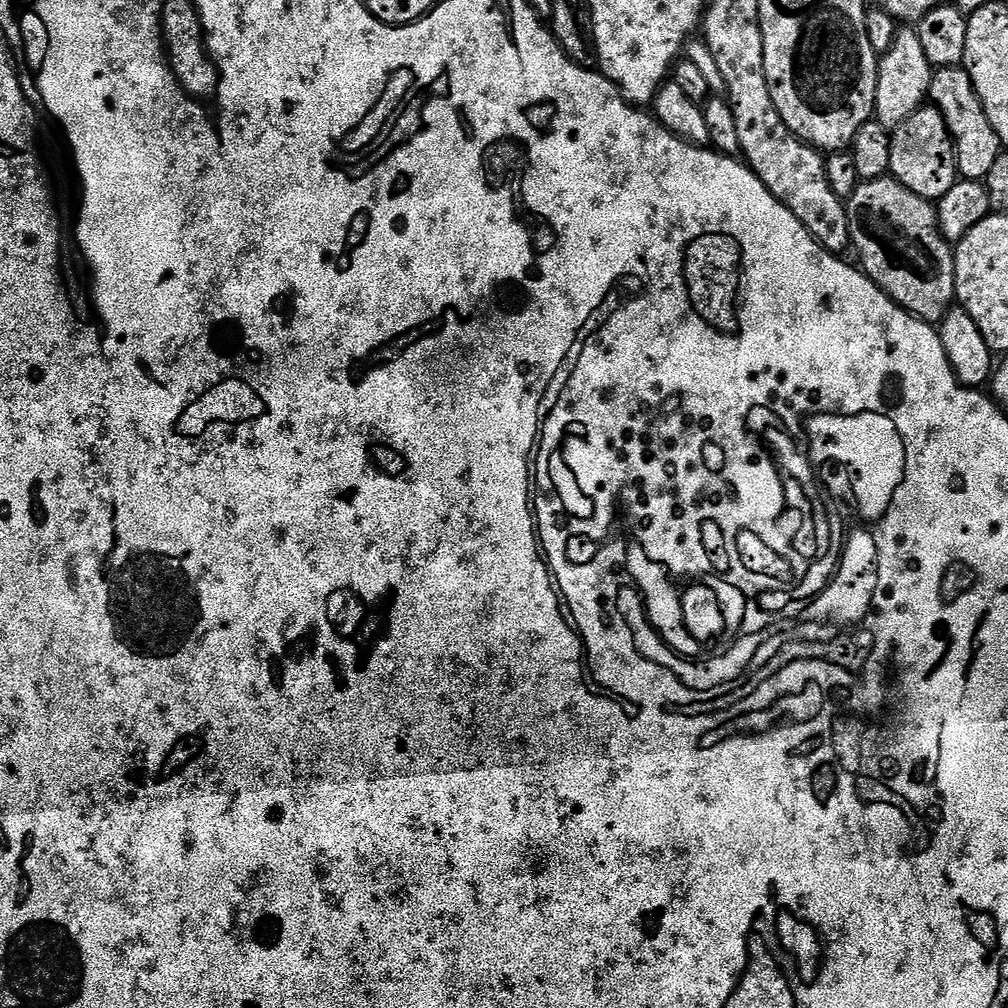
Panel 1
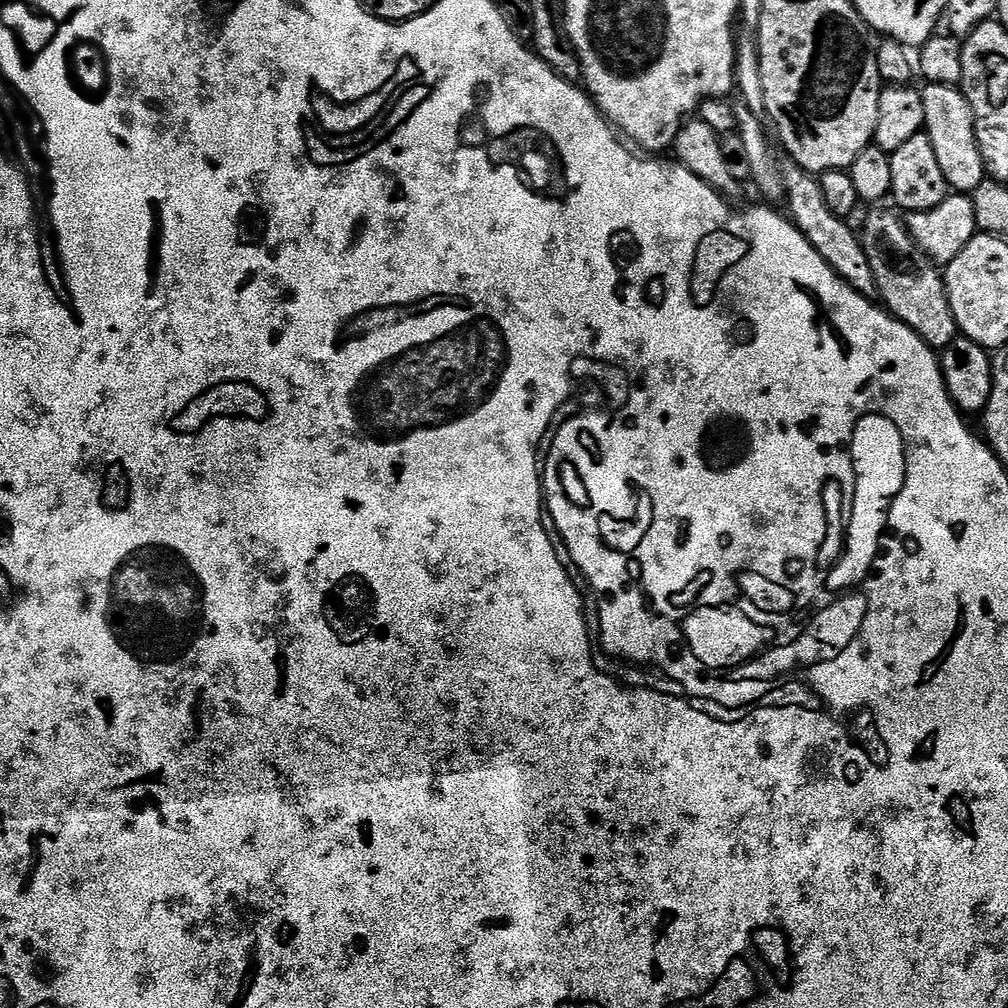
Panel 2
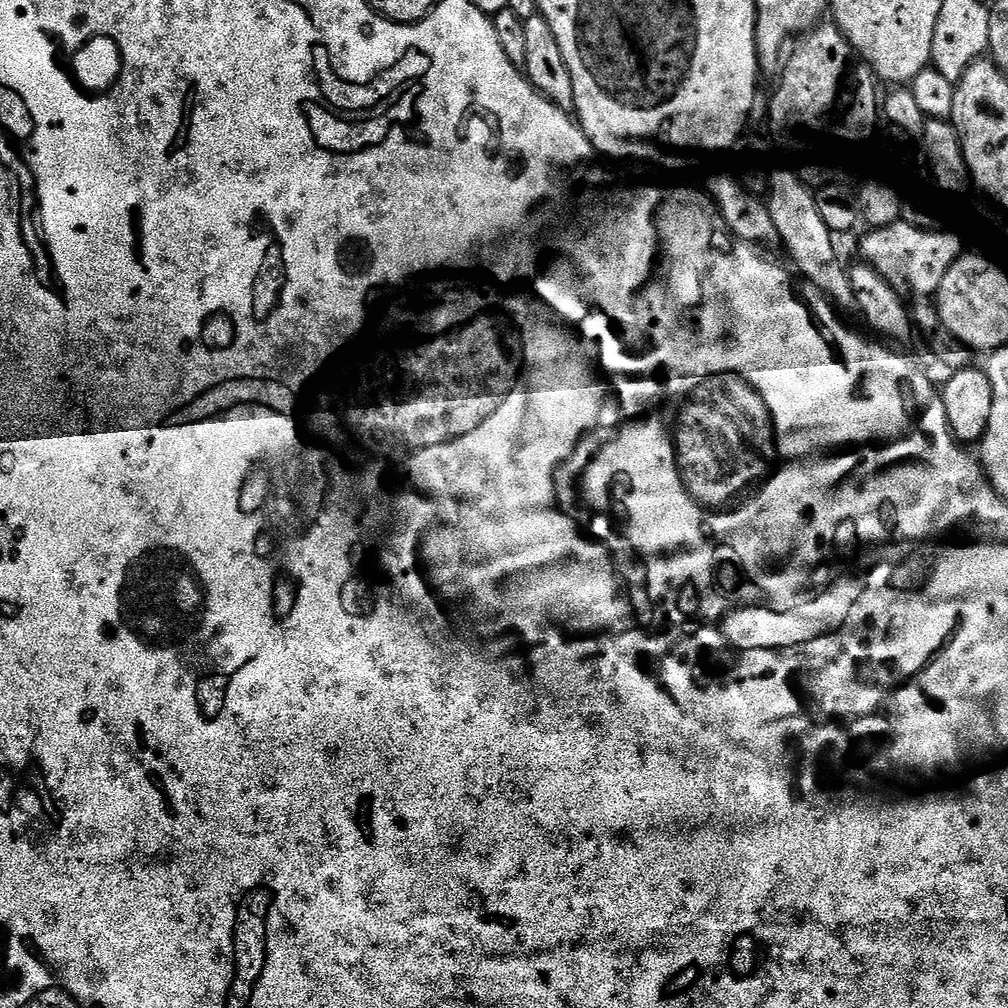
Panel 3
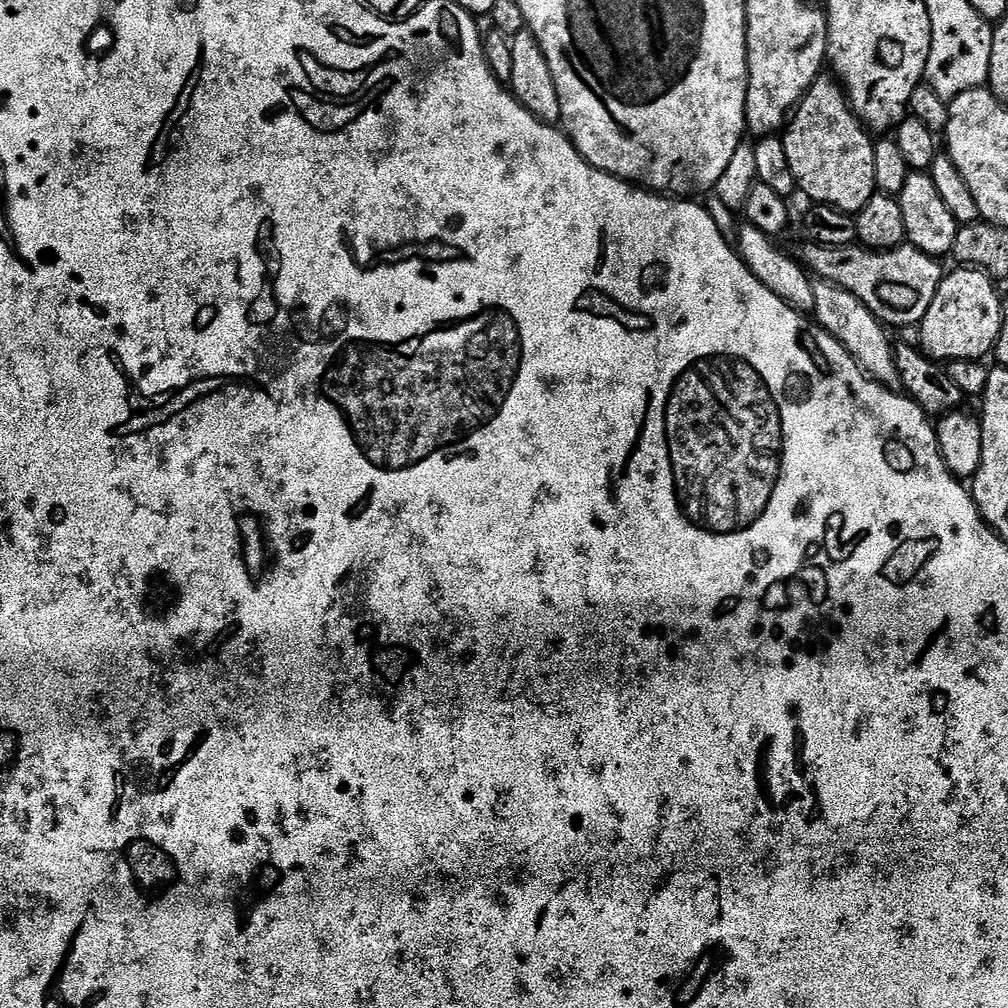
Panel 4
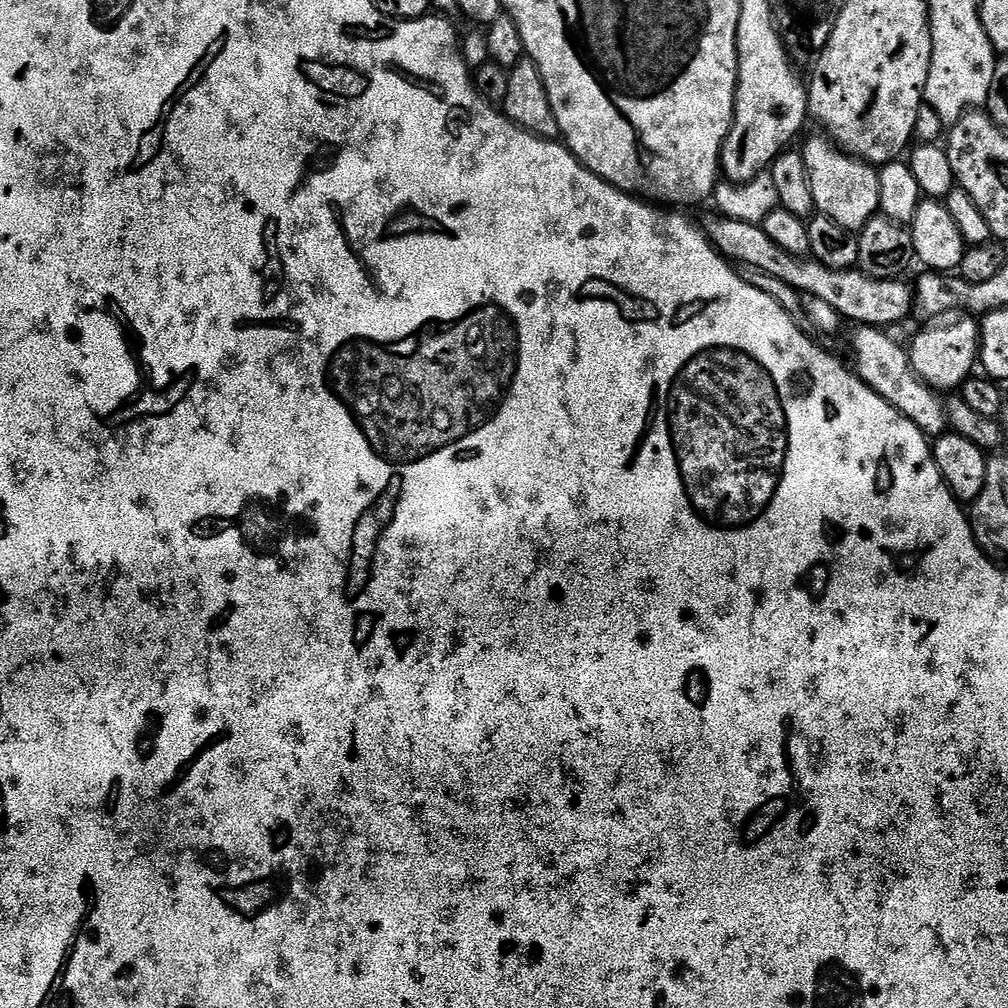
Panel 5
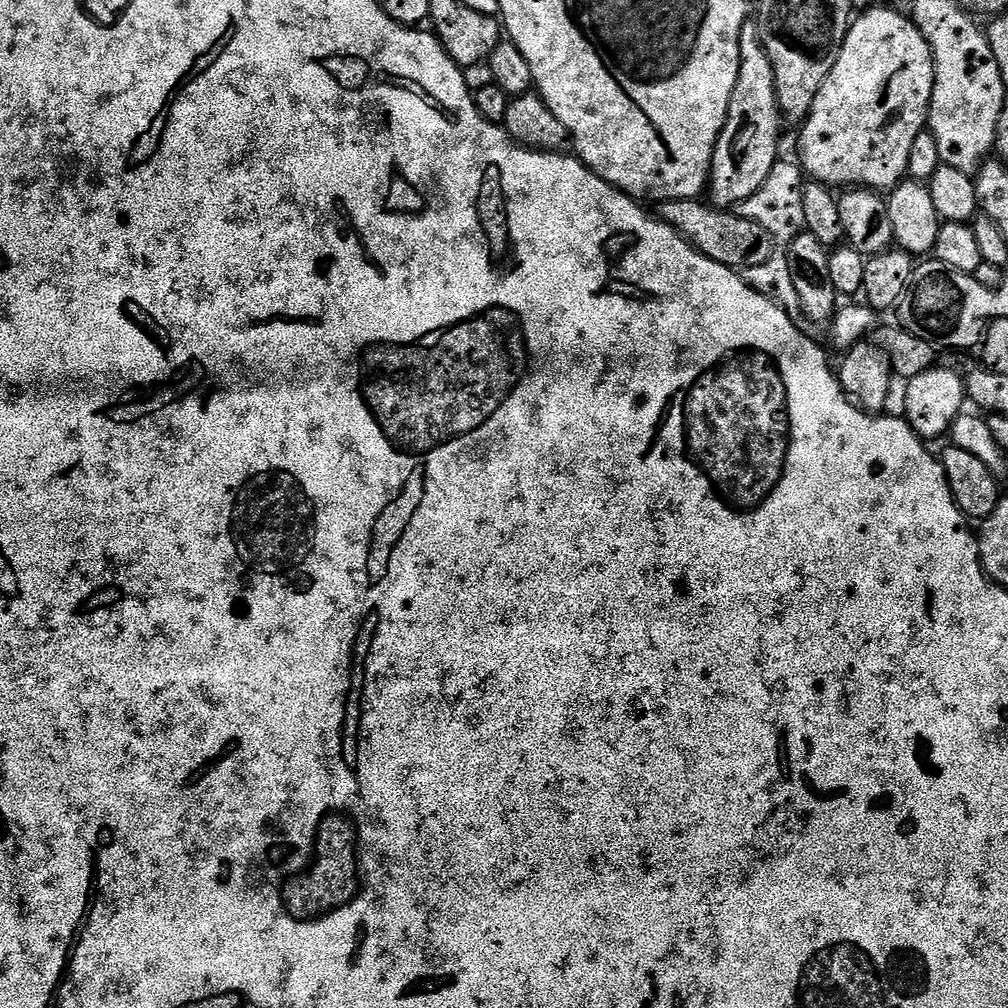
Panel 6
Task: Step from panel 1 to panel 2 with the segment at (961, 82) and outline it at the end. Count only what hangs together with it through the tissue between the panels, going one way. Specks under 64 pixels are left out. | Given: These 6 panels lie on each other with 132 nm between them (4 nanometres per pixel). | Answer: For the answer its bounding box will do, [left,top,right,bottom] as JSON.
[920,83,986,194]

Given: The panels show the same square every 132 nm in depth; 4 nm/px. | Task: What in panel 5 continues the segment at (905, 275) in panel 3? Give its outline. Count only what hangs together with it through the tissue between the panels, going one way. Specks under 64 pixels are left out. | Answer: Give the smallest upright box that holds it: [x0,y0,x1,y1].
[702,214,914,330]

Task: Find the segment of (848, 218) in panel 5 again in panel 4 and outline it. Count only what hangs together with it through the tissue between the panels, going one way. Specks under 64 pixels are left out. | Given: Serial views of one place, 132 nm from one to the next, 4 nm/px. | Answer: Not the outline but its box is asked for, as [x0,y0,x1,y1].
[782,74,877,214]

